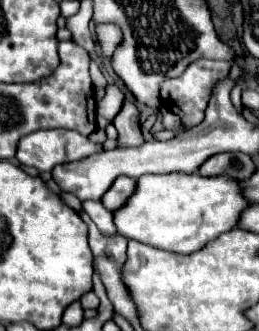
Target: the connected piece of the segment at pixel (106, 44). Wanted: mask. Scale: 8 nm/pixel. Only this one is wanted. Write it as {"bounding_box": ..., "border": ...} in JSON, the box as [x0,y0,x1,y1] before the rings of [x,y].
{"bounding_box":[97,24,121,58],"border":[[[97,24],[97,40],[101,44],[101,54],[111,58],[117,42],[121,42],[121,32],[113,24]]]}

